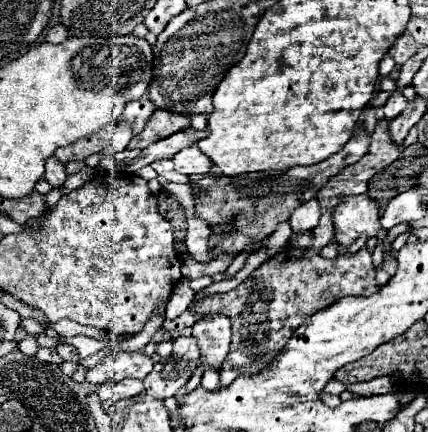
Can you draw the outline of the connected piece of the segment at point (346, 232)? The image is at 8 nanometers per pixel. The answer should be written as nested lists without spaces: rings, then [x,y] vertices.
[[[344,198],[334,214],[334,238],[342,246],[350,246],[359,236],[370,236],[380,230],[378,202],[370,198]]]

